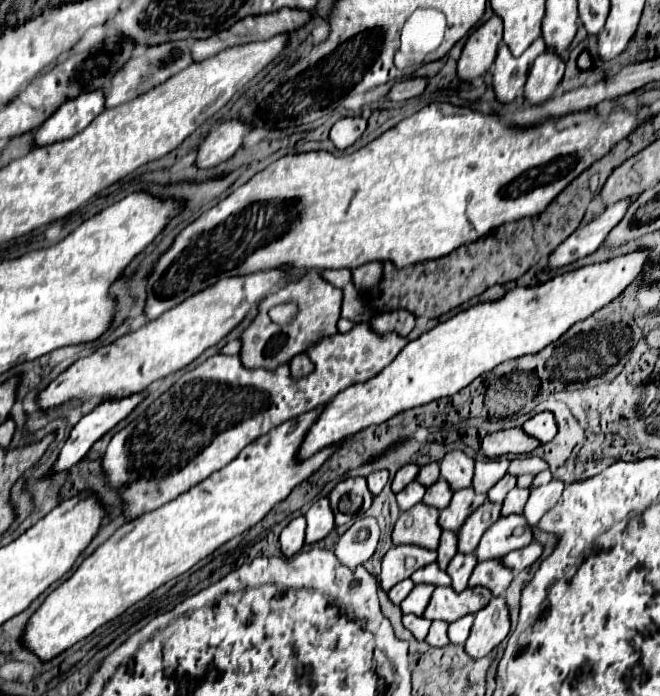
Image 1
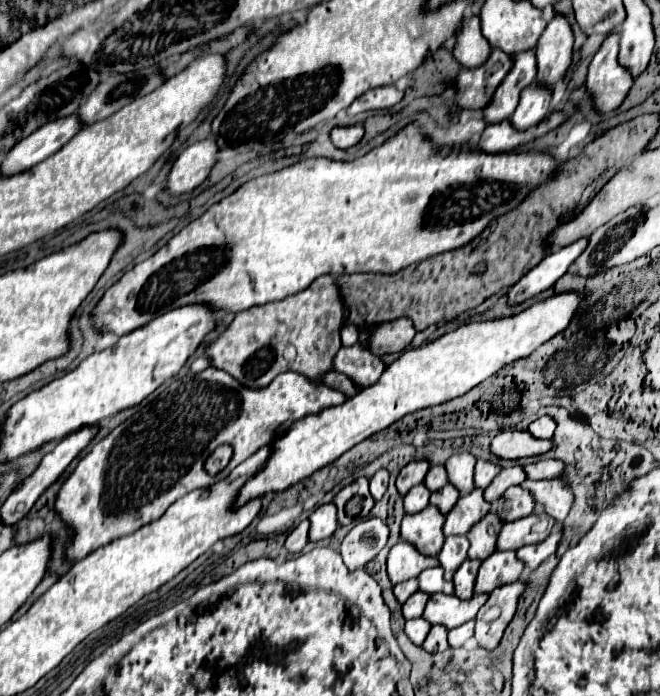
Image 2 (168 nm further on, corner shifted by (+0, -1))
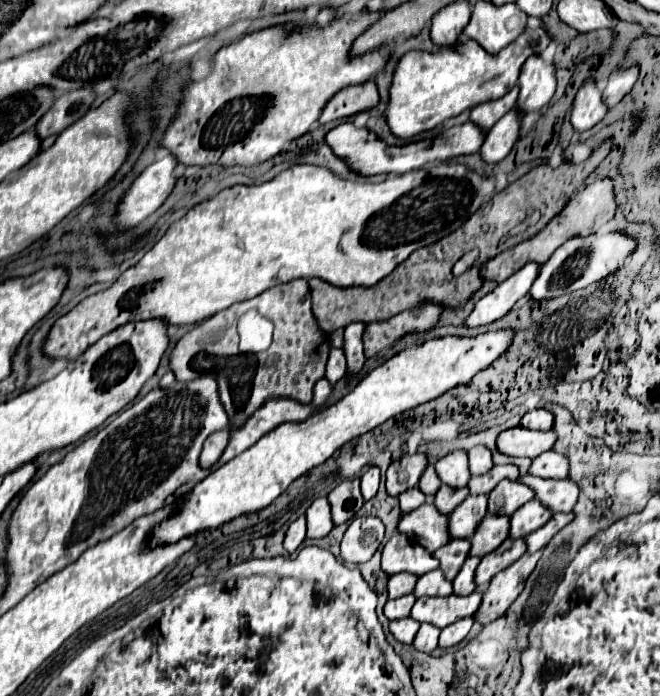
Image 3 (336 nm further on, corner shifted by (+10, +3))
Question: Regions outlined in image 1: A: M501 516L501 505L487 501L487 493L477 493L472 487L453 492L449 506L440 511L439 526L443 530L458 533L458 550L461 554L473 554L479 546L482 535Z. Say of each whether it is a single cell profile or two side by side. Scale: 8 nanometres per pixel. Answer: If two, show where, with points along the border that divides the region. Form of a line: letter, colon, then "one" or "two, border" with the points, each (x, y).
A: two, border (487, 501), (484, 501), (463, 522), (457, 532)

